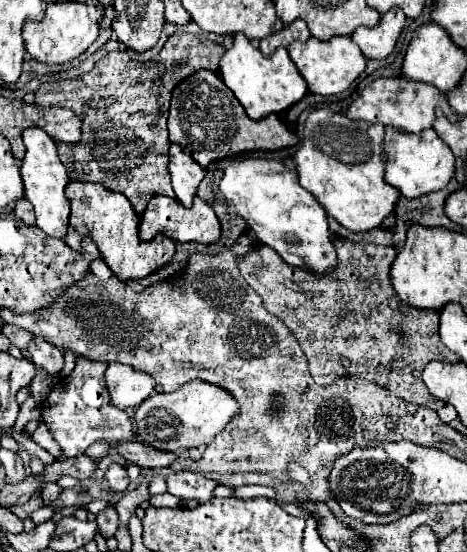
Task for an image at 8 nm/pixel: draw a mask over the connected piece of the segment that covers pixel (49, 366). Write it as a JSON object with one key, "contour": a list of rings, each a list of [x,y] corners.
{"contour":[[[34,338],[30,344],[28,344],[28,354],[30,354],[30,360],[34,362],[34,366],[36,368],[40,368],[40,370],[44,370],[46,374],[58,374],[60,370],[62,370],[62,366],[64,366],[64,358],[62,358],[62,352],[56,348],[56,346],[52,346],[52,344],[48,344],[46,340],[42,340],[42,338]]]}

